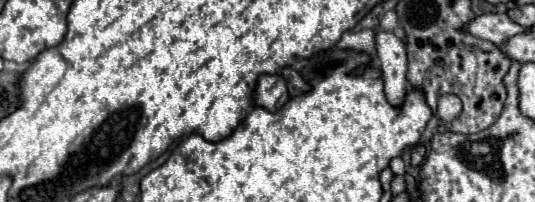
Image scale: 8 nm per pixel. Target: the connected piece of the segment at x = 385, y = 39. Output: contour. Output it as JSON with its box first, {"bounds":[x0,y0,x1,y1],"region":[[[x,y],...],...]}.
{"bounds":[376,32,408,108],"region":[[[378,32],[376,34],[376,50],[380,60],[380,70],[384,78],[384,92],[388,102],[394,108],[400,108],[404,104],[408,82],[406,82],[406,46],[402,40],[392,32]]]}

